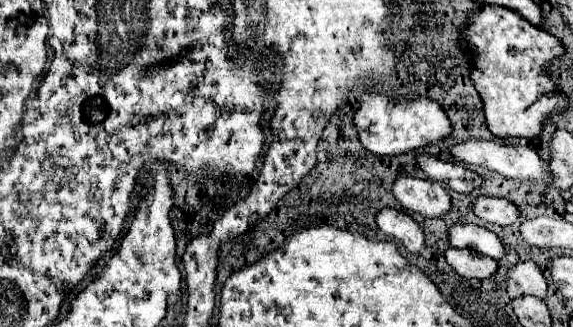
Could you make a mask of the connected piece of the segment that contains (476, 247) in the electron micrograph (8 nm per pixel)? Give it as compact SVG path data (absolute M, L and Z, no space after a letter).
M453 225L447 231L447 241L451 247L457 247L457 249L467 247L483 255L489 255L493 259L501 259L505 255L505 247L499 241L499 237L489 229L477 227L477 225Z

